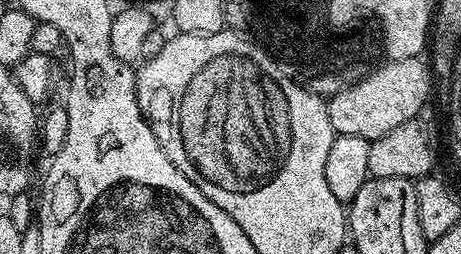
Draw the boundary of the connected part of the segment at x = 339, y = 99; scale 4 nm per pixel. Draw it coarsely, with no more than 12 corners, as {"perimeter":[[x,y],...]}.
{"perimeter":[[390,60],[327,103],[336,135],[380,139],[418,120],[433,75]]}

